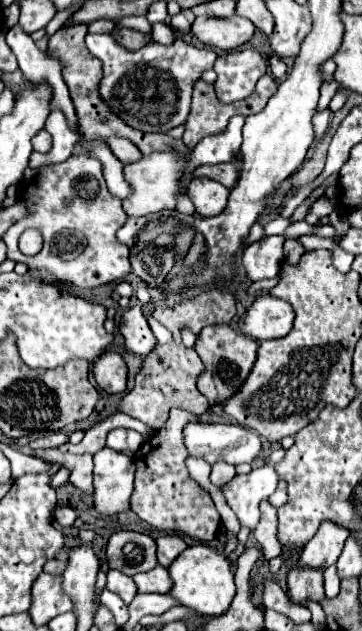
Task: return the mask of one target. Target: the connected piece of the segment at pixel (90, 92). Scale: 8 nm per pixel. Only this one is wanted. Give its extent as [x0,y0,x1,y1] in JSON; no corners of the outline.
[50,24,188,154]

